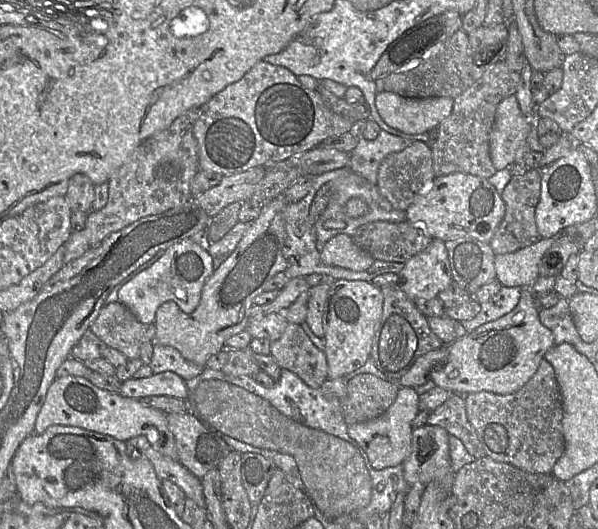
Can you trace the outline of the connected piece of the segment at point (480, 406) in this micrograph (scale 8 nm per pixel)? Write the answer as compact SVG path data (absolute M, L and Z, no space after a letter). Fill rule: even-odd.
M543 358L535 374L514 393L500 395L489 391L479 391L463 396L467 418L474 427L486 456L529 473L552 474L554 465L565 451L565 440L562 427L561 393L554 369L548 361Z

